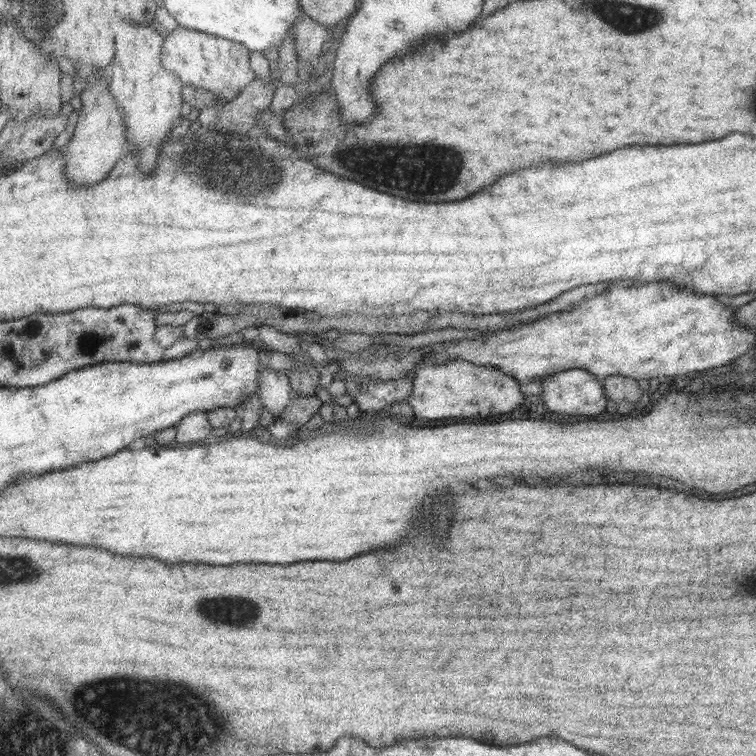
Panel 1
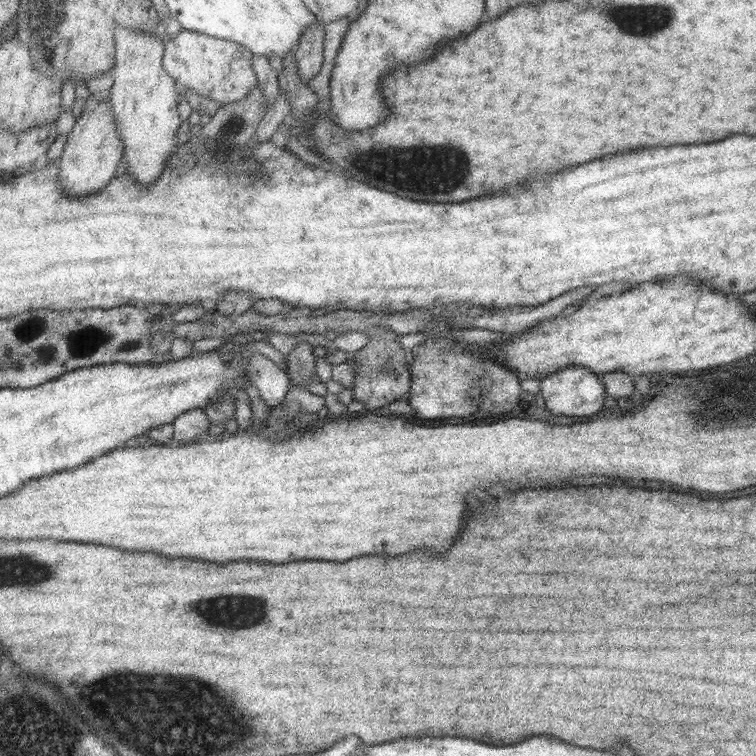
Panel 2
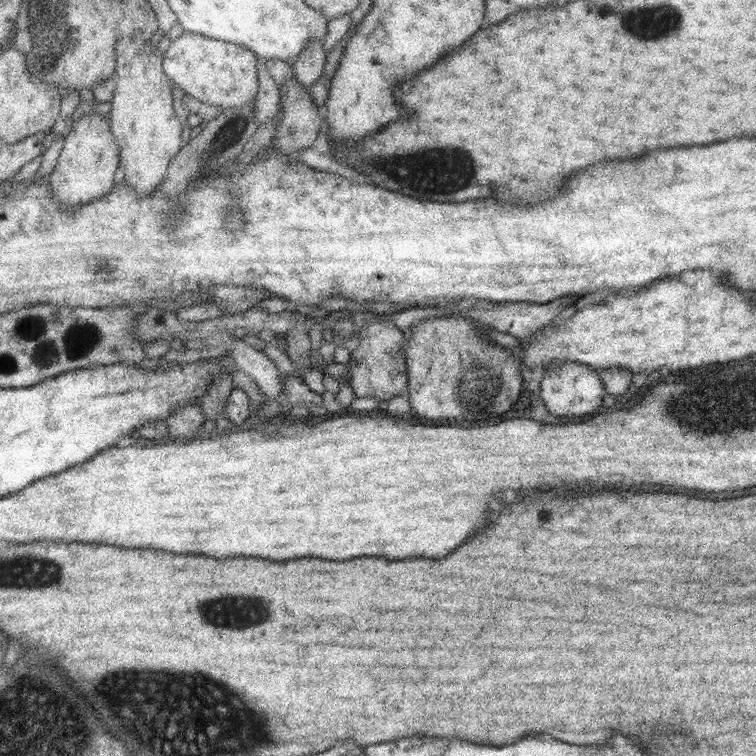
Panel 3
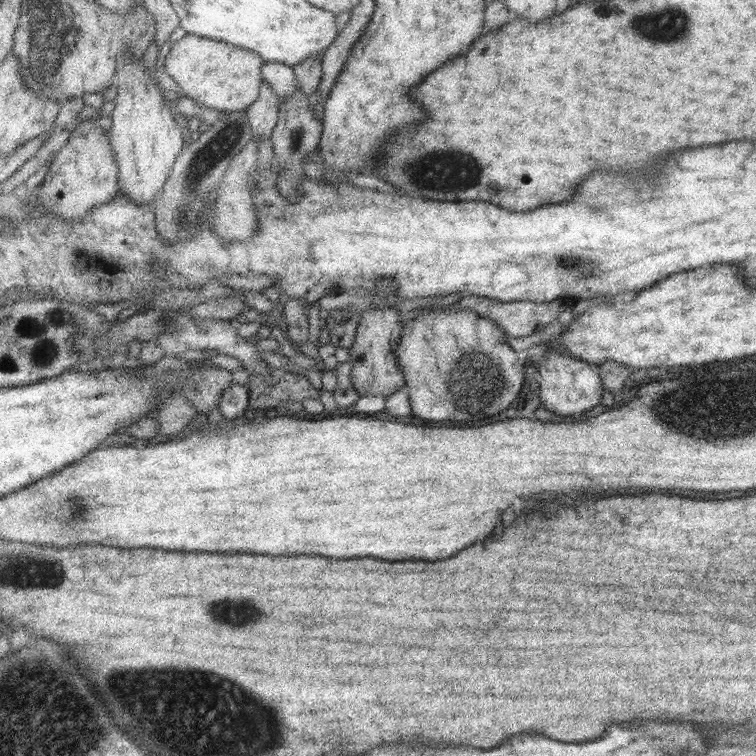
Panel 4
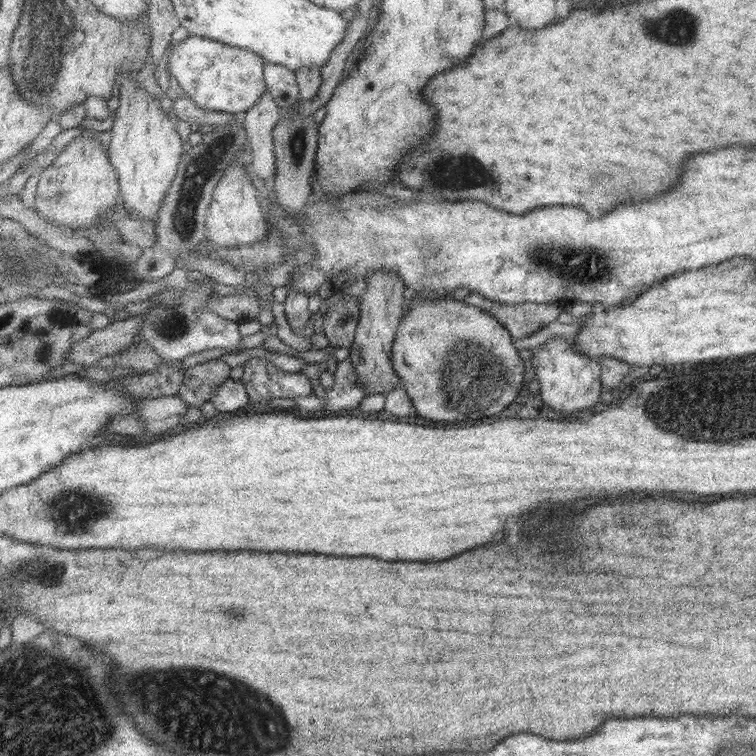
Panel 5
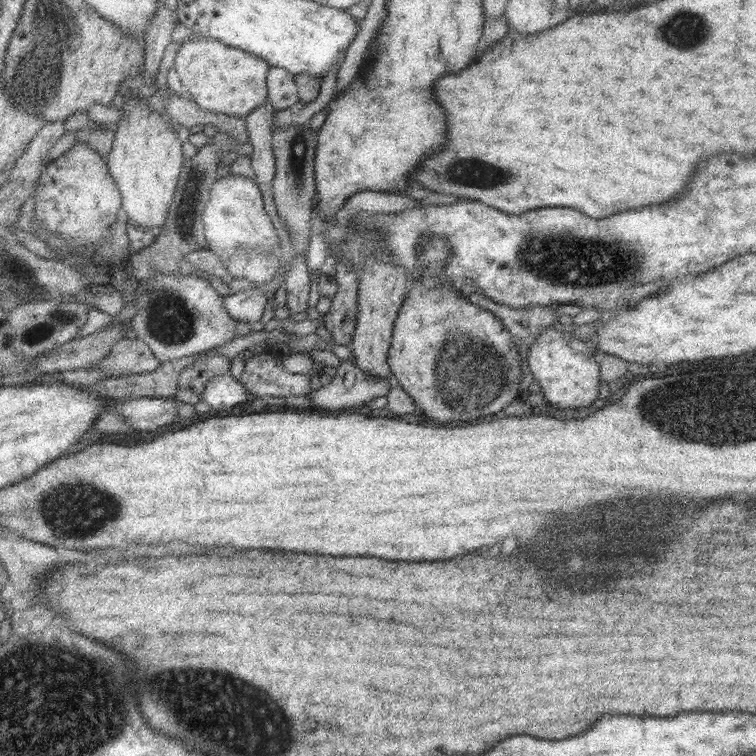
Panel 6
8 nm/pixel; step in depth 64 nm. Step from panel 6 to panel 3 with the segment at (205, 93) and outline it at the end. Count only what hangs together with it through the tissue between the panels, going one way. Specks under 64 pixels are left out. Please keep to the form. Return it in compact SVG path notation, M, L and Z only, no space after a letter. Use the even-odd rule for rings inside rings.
M184 31L165 52L164 69L185 94L223 110L256 100L260 90L259 60L255 51L241 44Z

